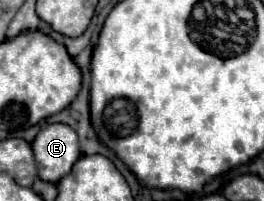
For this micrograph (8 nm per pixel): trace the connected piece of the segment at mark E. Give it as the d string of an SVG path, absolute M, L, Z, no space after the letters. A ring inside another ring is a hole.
M50 123L42 127L32 141L38 177L50 183L60 181L80 157L78 135L64 123Z

